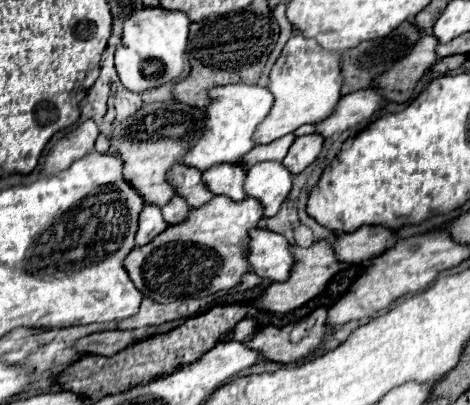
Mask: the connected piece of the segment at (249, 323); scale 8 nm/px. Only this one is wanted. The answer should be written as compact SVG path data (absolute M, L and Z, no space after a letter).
M242 320L234 330L232 330L232 334L228 334L226 336L226 340L248 340L252 334L254 334L254 328L256 328L258 324L254 322L254 320Z

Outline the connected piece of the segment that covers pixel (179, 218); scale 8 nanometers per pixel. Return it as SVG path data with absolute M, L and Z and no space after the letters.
M176 196L176 198L170 200L170 204L166 204L162 208L162 214L164 214L164 218L166 218L168 224L178 224L178 222L184 222L186 220L188 210L190 210L190 206L188 206L186 198Z

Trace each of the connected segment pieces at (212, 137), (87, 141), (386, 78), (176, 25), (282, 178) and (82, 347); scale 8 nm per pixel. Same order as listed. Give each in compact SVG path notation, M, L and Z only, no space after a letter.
M228 84L212 88L210 98L212 102L206 108L208 114L206 132L184 158L186 166L194 166L202 172L214 164L240 162L250 150L254 150L258 146L254 142L254 132L264 122L264 116L268 116L274 104L274 96L272 92L268 92L266 86L250 86L250 84Z
M86 120L76 130L68 132L64 138L60 138L54 144L52 152L46 156L44 174L56 174L72 166L72 162L80 160L88 152L92 152L98 134L100 134L100 128L94 120Z
M422 36L404 60L396 62L376 78L374 86L384 92L388 102L406 102L420 78L436 64L436 46L438 40L434 36Z
M142 8L134 12L124 22L122 44L116 50L116 72L122 84L134 94L144 94L178 80L184 72L188 28L190 20L184 12L172 12L166 8Z
M258 162L248 168L244 190L248 196L264 204L264 216L270 218L280 210L280 204L292 190L292 172L282 162Z
M114 330L114 332L98 332L82 338L76 344L78 352L84 354L100 354L100 356L112 356L120 352L122 348L128 348L136 342L132 336L132 330Z

